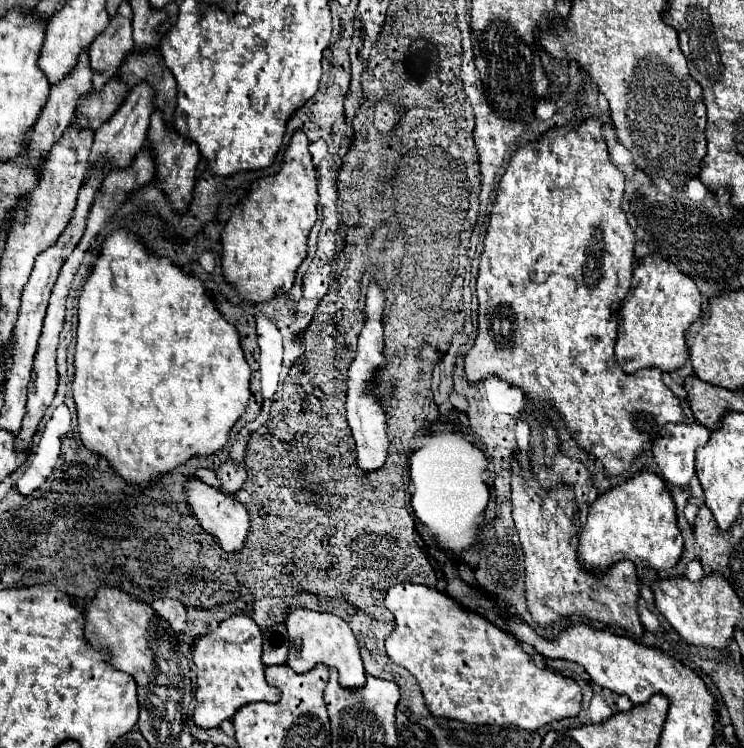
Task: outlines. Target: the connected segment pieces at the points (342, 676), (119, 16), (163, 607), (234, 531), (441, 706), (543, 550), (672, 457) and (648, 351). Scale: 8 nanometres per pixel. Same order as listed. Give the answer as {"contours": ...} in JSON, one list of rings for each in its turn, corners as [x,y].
{"contours":[[[[293,609],[287,615],[287,633],[289,633],[289,657],[287,665],[295,673],[305,673],[313,669],[317,663],[327,667],[335,667],[339,671],[339,681],[345,687],[363,687],[365,685],[365,669],[359,657],[359,645],[351,631],[351,627],[333,613],[319,613],[311,609]]],[[[125,1],[111,17],[109,27],[101,35],[97,35],[89,47],[95,91],[101,89],[105,81],[117,73],[123,59],[135,47],[131,33],[133,33],[133,9],[129,1]]],[[[155,599],[151,603],[151,607],[157,611],[157,615],[161,615],[163,619],[169,621],[173,631],[183,631],[185,629],[187,611],[185,611],[183,603],[179,603],[177,599]]],[[[189,477],[185,481],[185,497],[193,509],[193,515],[201,523],[201,527],[207,533],[211,533],[225,551],[239,551],[243,547],[243,541],[249,531],[249,513],[233,495],[219,491],[219,489],[203,483],[197,477]]],[[[409,581],[389,587],[385,605],[395,617],[395,629],[385,639],[387,655],[419,681],[425,705],[433,715],[459,719],[463,723],[517,725],[521,729],[535,731],[545,723],[563,717],[575,717],[579,713],[581,689],[573,679],[537,667],[517,641],[509,639],[497,625],[489,623],[489,619],[485,619],[483,615],[465,609],[453,597],[433,587]]],[[[519,457],[513,459],[511,479],[513,519],[525,555],[525,599],[533,621],[539,627],[551,627],[565,617],[579,617],[585,623],[601,623],[611,629],[623,629],[625,635],[641,639],[645,627],[639,619],[639,579],[629,561],[615,563],[605,579],[591,579],[577,561],[577,507],[575,495],[567,487],[543,489],[535,479],[525,481]]],[[[677,423],[661,429],[661,435],[653,441],[653,457],[659,465],[663,477],[681,489],[689,489],[691,479],[695,477],[695,451],[697,447],[705,445],[709,441],[711,431],[699,423]]],[[[643,259],[639,267],[633,273],[633,287],[621,307],[621,323],[619,323],[619,333],[617,333],[617,345],[615,345],[615,359],[621,365],[621,369],[629,375],[647,369],[647,367],[657,367],[663,373],[671,373],[681,369],[689,355],[687,355],[687,345],[685,345],[685,331],[693,321],[701,317],[701,293],[697,285],[673,263],[665,263],[663,259]]]]}

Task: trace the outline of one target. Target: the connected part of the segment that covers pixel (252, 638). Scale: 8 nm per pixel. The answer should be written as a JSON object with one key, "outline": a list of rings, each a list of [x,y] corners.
{"outline":[[[231,615],[229,619],[221,621],[213,633],[197,637],[193,645],[193,663],[197,667],[197,707],[193,711],[193,721],[199,727],[219,727],[223,719],[231,719],[233,713],[247,703],[277,703],[281,699],[281,689],[271,687],[265,681],[261,643],[263,633],[259,625],[247,615]]]}

